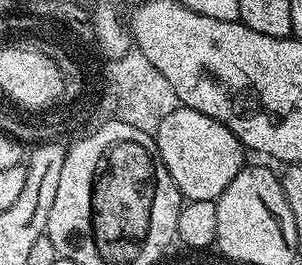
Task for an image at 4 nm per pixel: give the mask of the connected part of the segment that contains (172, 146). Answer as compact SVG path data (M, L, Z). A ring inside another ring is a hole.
M179 106L160 122L156 141L172 180L178 185L183 199L191 202L218 199L244 165L244 143L238 136L212 116L204 116L187 106Z

